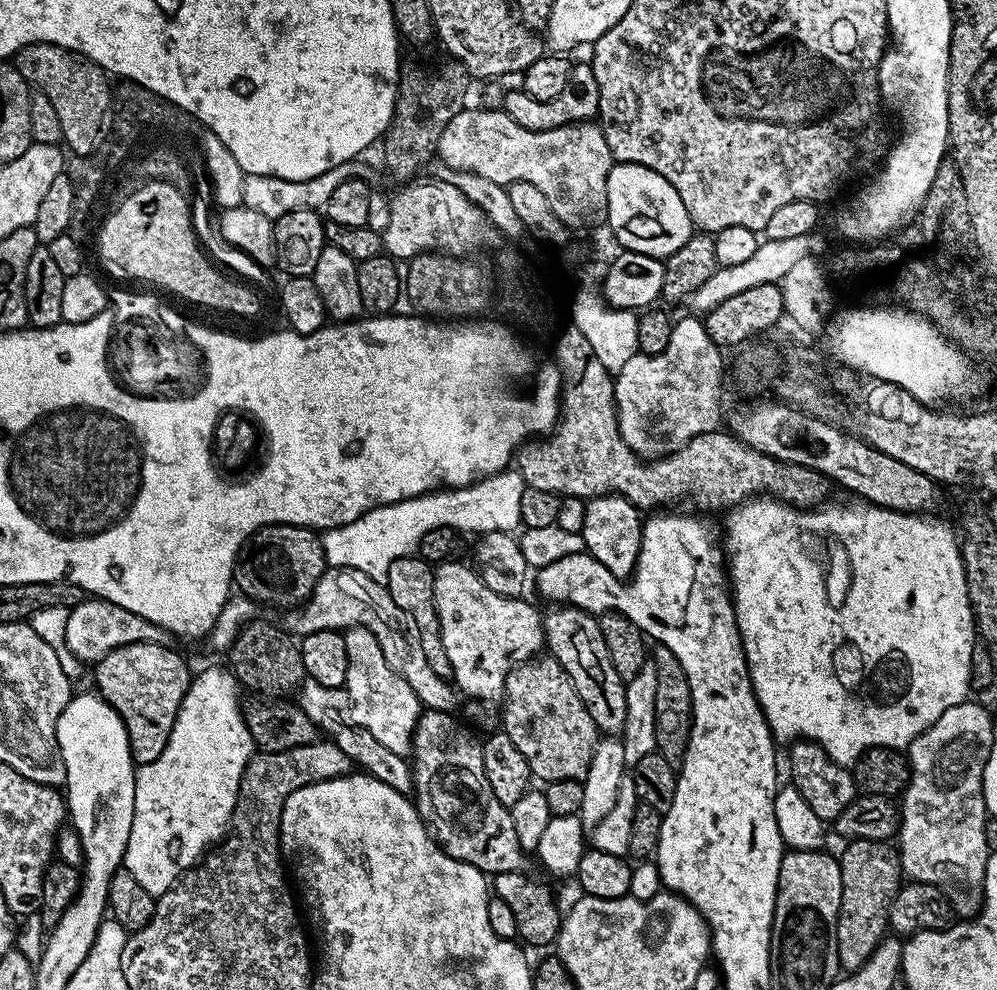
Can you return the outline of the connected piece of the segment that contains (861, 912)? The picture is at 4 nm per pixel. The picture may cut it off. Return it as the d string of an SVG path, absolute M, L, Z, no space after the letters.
M854 840L847 846L849 848L838 856L842 870L842 902L836 923L836 937L838 962L845 973L851 973L866 963L889 931L888 911L902 887L902 869L897 849L891 843L883 840Z

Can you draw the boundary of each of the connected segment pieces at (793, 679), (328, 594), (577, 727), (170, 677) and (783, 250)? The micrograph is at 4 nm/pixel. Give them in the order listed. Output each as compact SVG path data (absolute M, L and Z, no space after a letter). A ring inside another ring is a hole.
M757 498L748 501L747 504L741 504L738 508L731 509L731 511L727 513L728 521L724 524L725 536L724 532L722 536L722 544L726 549L726 564L730 569L730 591L736 606L736 621L738 622L738 630L740 631L742 646L746 654L748 673L752 679L752 685L756 691L760 709L768 723L768 729L772 732L772 739L777 742L783 742L783 740L788 740L787 742L796 742L801 740L817 744L822 750L826 750L826 754L830 754L830 758L835 764L842 764L845 766L855 765L856 761L860 759L861 754L870 748L907 749L912 740L918 738L918 734L925 732L931 724L938 722L938 718L942 718L942 714L946 714L946 710L950 710L950 706L958 706L959 704L965 703L970 696L970 654L972 653L973 646L978 643L976 622L972 615L972 605L968 603L968 590L964 582L964 562L960 559L958 536L954 531L953 525L951 528L946 521L935 520L937 517L932 514L895 512L889 508L877 508L876 505L867 502L852 503L856 504L829 503L827 506L817 507L815 510L801 510L793 508L791 504L783 504L781 500ZM796 524L840 524L836 528L836 536L840 539L840 544L830 545L825 552L807 552L804 548L800 548L796 552Z
M329 567L299 612L300 621L296 628L301 637L323 628L347 630L363 626L370 629L382 646L382 654L386 654L386 662L400 673L402 678L406 678L406 682L410 682L414 694L425 709L449 714L457 711L457 689L445 677L430 670L430 662L426 662L426 654L422 654L420 639L414 635L413 629L408 626L404 629L392 628L392 623L398 618L401 619L402 613L394 606L388 596L387 587L381 581L371 580L369 576L353 568Z
M538 656L525 660L508 672L503 684L502 697L502 730L513 742L514 746L521 751L533 777L541 783L550 781L578 780L583 781L589 772L590 759L596 749L596 743L600 739L594 718L587 713L578 692L574 690L565 668L551 656Z
M140 640L137 644L125 642L118 648L111 648L101 660L95 661L94 668L95 691L124 719L124 724L128 728L133 764L139 766L154 762L154 758L158 758L158 754L166 750L174 718L182 706L186 690L192 684L193 673L188 672L187 662L174 649L167 648L164 644L147 644L146 641Z
M820 234L803 236L802 238L782 238L781 240L761 239L753 247L750 258L746 262L738 262L738 266L717 267L714 274L706 280L698 291L693 294L690 301L691 311L696 314L706 314L718 306L718 302L726 302L726 298L731 298L733 294L742 294L742 290L750 290L754 286L763 284L779 284L786 274L790 274L791 268L805 263L809 258L820 258L827 250L828 244L820 237Z

